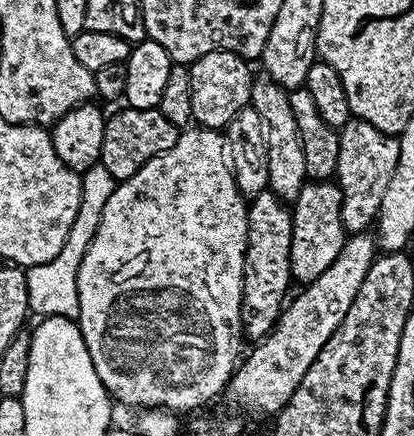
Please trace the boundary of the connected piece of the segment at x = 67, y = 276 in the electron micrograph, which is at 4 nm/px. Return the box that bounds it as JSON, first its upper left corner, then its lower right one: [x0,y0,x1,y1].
[26,163,117,319]

